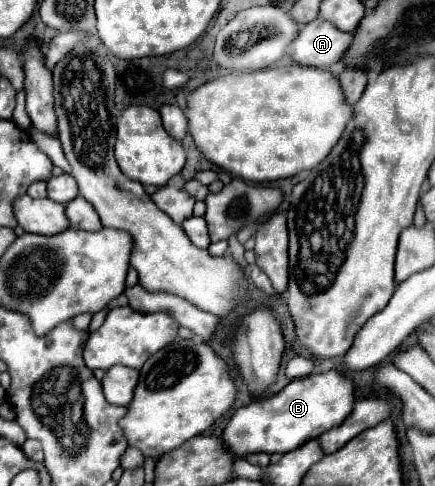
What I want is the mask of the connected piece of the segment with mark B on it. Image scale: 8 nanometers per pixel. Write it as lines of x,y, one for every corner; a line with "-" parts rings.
333,369
321,375
295,379
283,391
237,409
223,429
221,441
237,457
247,457
251,453
287,453
305,441
319,437
331,427
341,425
351,409
353,383

